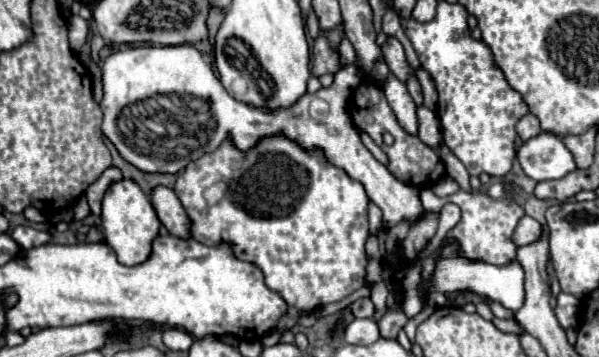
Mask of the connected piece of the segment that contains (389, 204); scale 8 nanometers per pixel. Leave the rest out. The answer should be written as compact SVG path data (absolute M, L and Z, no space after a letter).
M136 46L110 54L102 64L102 132L132 166L142 172L166 174L176 174L186 168L188 162L216 150L228 134L236 138L240 150L248 150L260 136L288 132L288 136L296 136L296 140L308 144L308 148L324 148L332 164L340 164L348 176L360 180L368 198L382 210L384 228L392 228L402 220L414 224L426 214L418 188L396 180L388 168L364 148L356 128L352 128L352 120L348 120L348 100L358 80L356 66L342 66L334 74L334 84L318 90L318 98L328 102L328 114L318 122L308 114L310 102L316 98L314 94L304 94L294 106L280 112L260 112L258 108L234 100L214 76L209 59L194 46Z

